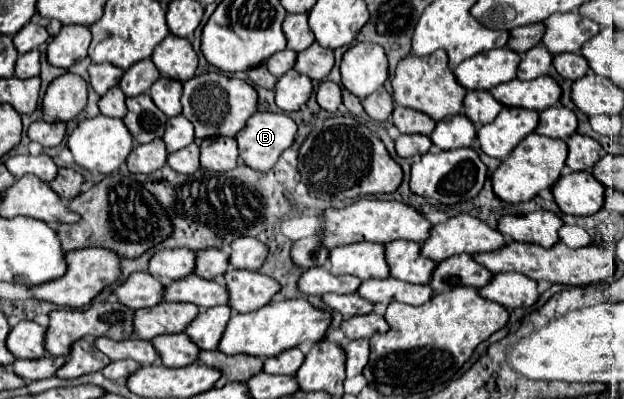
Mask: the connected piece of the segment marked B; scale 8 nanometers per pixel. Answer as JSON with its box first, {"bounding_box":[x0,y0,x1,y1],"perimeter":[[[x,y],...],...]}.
{"bounding_box":[235,112,297,172],"perimeter":[[[255,112],[243,132],[235,136],[239,158],[253,170],[269,172],[283,150],[287,150],[297,134],[297,124],[287,114]]]}

